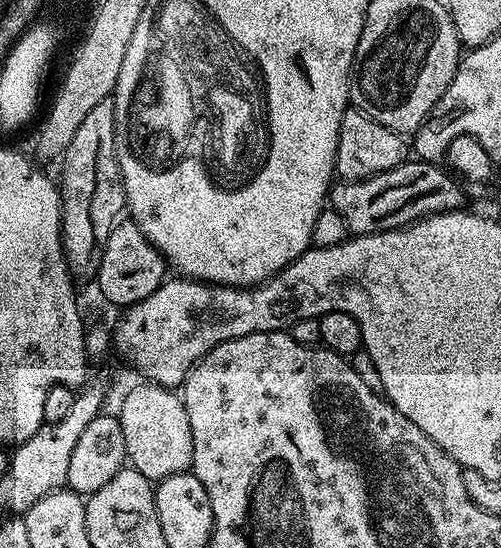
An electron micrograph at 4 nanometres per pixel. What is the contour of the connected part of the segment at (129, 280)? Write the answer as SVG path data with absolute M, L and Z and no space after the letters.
M132 220L118 222L104 246L100 267L95 276L102 295L109 301L128 305L149 296L166 278L167 261L153 243L150 243L145 234Z

